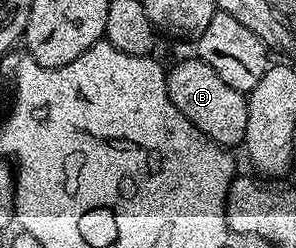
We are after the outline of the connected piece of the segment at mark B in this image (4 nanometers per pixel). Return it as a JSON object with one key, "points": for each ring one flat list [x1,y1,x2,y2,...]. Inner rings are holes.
{"points":[[190,56,167,70,165,87,167,96,171,96,171,104,175,104,175,108,179,108,179,112,183,112,183,116,187,116,187,120,211,141,226,148,240,147,244,143,249,99,242,91,231,88,215,68,196,56]]}

